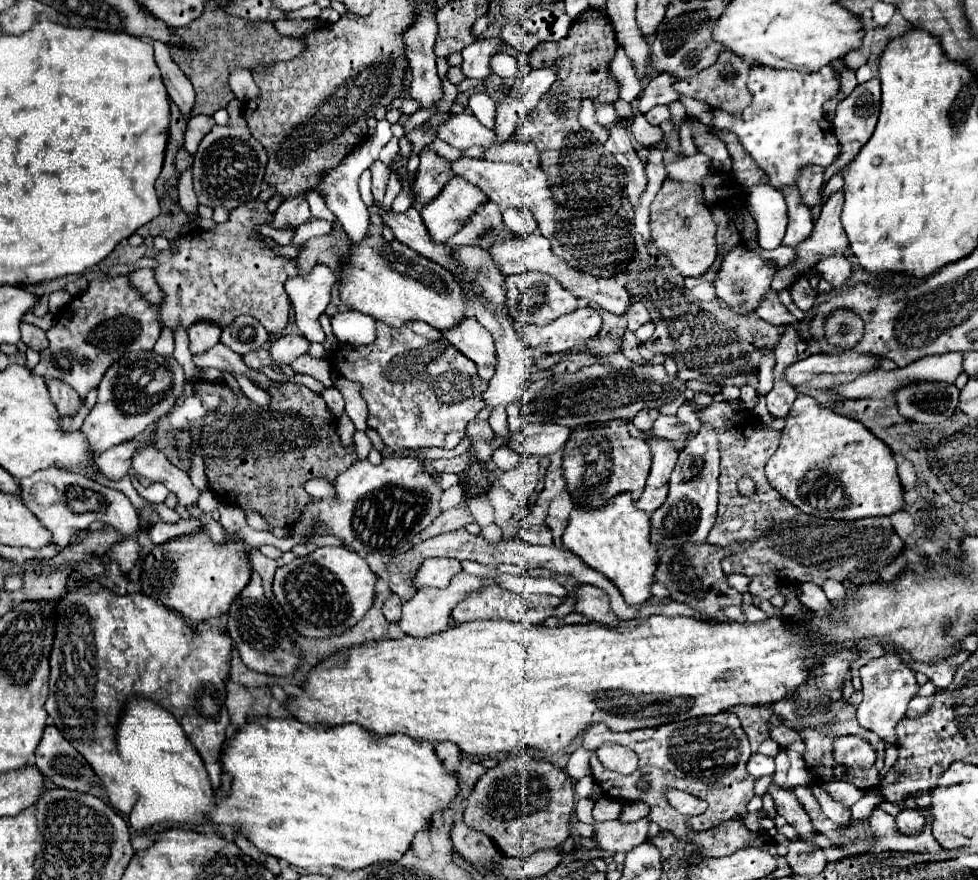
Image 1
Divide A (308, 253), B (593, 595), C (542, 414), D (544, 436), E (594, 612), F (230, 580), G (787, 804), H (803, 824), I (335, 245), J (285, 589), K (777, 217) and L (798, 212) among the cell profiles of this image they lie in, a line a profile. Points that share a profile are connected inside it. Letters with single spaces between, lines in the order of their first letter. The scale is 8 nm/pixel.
A I
B E
C
D
F
G H
J
K
L

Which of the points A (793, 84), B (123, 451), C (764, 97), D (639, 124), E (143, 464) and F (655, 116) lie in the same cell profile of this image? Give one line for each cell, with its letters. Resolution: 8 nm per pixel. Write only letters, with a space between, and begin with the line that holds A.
A C
B
D
E
F

